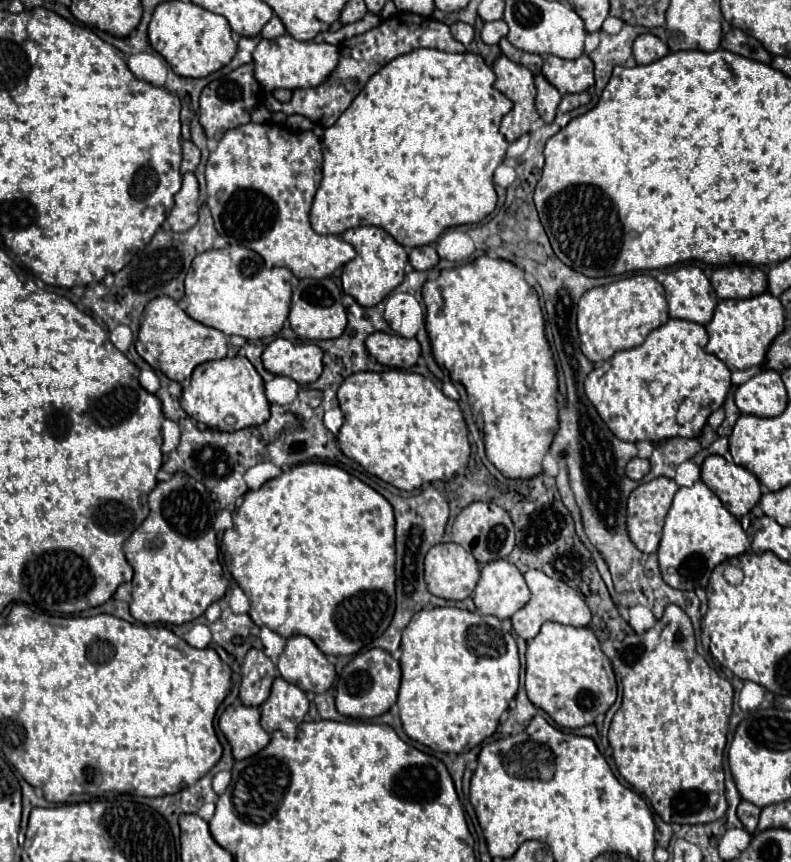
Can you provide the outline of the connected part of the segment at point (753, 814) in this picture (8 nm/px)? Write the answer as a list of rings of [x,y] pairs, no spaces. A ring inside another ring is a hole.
[[[741,801],[739,807],[737,807],[737,817],[741,819],[741,823],[745,825],[745,829],[749,833],[755,833],[757,831],[757,823],[759,823],[759,813],[761,809],[749,801]]]

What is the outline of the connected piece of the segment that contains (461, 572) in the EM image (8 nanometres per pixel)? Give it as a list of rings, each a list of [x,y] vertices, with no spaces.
[[[439,543],[425,557],[427,589],[443,599],[467,599],[479,581],[479,565],[457,543]]]

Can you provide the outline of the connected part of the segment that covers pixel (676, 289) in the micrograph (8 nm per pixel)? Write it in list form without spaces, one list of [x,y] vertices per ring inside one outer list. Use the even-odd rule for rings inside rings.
[[[683,265],[667,273],[663,287],[669,303],[669,317],[701,325],[709,323],[717,305],[717,295],[699,267]]]

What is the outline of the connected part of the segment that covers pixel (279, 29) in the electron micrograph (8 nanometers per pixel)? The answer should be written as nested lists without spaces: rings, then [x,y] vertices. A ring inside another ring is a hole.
[[[273,15],[271,21],[263,27],[261,37],[263,37],[263,39],[275,39],[275,37],[279,37],[279,35],[283,35],[283,33],[285,33],[285,27],[283,27],[281,19],[279,19],[277,15]]]

